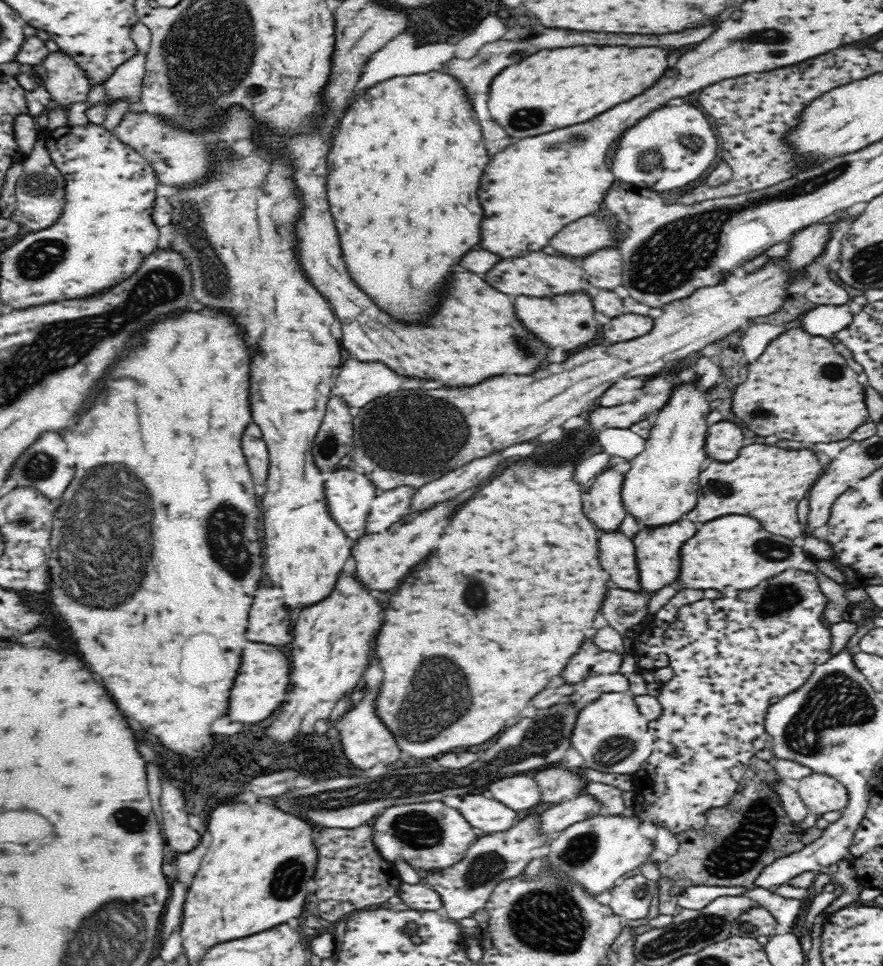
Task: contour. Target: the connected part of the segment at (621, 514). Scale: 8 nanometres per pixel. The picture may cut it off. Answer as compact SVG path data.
M615 460L612 462L611 468L604 469L602 472L594 476L594 482L587 488L584 494L584 512L590 520L594 520L596 528L602 529L618 529L622 519L626 516L627 510L622 501L622 484L625 474L614 468Z

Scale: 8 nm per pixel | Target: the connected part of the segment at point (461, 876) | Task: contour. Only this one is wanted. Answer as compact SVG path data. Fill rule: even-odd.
M540 813L528 814L508 830L477 837L460 862L442 871L423 874L423 883L440 895L442 912L457 922L461 918L470 918L476 910L485 908L496 884L524 872L524 868L532 860L532 850L549 844L551 837L540 832L540 823Z

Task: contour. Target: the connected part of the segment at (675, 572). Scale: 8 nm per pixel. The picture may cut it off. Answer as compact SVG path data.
M684 518L675 520L674 524L661 524L658 527L642 524L642 528L631 538L635 546L640 588L656 592L663 586L672 584L679 577L678 548L682 546L682 542L692 538L694 532L696 524Z

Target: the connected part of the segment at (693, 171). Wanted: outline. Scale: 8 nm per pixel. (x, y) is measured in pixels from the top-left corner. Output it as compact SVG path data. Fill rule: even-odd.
M664 106L627 128L620 136L611 171L616 180L638 188L674 190L699 180L716 160L716 134L702 115L699 106Z

